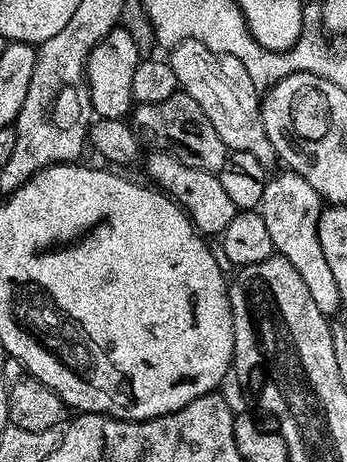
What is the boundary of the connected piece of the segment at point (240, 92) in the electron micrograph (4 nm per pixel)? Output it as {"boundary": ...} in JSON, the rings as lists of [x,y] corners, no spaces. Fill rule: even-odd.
{"boundary":[[[185,40],[169,49],[168,62],[172,66],[172,74],[176,74],[178,87],[204,110],[208,122],[216,129],[216,134],[226,144],[230,152],[253,154],[267,170],[276,164],[274,147],[268,142],[268,134],[262,121],[260,89],[248,78],[248,70],[244,70],[244,62],[240,58],[221,56],[219,52],[208,50],[204,42]]]}

